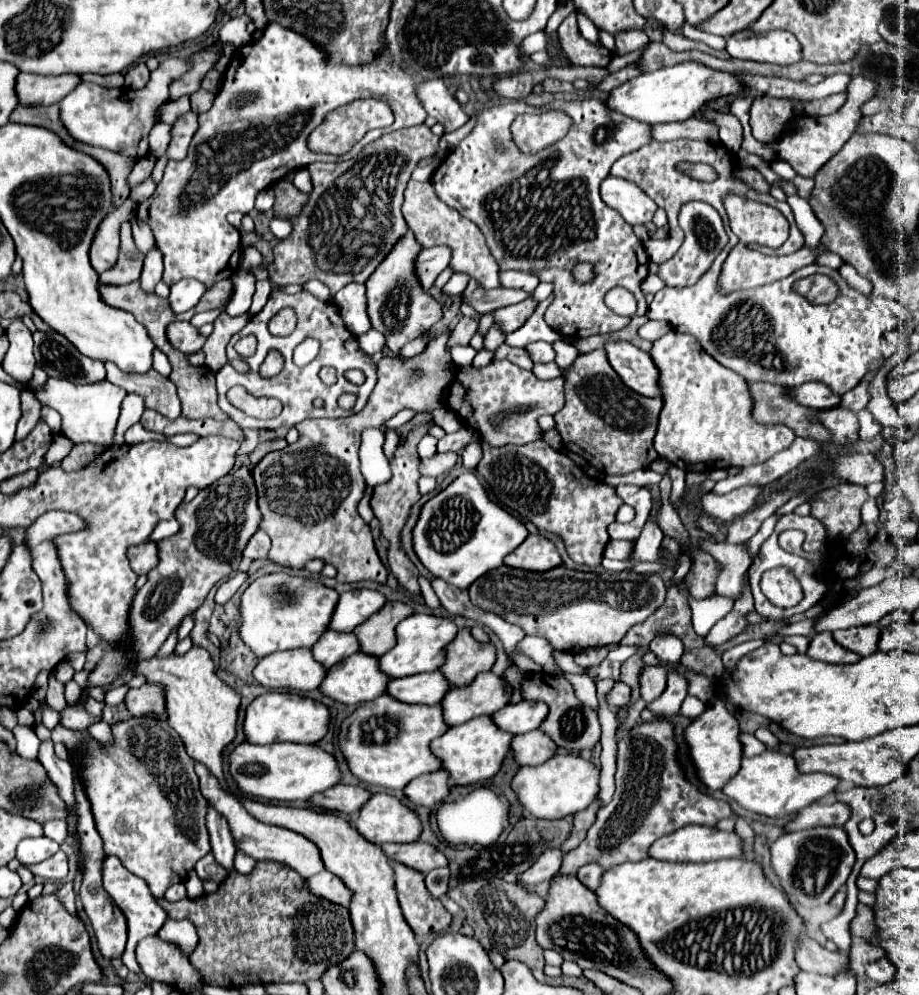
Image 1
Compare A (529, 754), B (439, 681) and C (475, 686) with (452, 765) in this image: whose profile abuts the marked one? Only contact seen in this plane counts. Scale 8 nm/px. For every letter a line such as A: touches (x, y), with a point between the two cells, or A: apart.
A: touches (509, 743)
B: apart
C: touches (469, 720)

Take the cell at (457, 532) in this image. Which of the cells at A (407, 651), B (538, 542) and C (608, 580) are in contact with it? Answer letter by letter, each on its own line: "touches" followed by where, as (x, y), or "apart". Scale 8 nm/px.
A: apart
B: touches (514, 549)
C: touches (484, 573)

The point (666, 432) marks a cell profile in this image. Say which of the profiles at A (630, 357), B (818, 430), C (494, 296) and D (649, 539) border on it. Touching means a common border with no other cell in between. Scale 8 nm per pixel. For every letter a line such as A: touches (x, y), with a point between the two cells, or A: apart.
A: touches (657, 371)
B: touches (769, 422)
C: apart
D: apart

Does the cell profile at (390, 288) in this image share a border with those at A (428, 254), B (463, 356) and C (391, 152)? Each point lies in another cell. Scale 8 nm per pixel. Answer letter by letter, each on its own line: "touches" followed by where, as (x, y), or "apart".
A: touches (414, 273)
B: apart
C: touches (386, 257)

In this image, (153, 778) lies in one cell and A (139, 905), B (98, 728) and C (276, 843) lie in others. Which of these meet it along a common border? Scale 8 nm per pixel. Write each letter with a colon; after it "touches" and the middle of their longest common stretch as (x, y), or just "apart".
A: touches (133, 873)
B: touches (98, 738)
C: touches (199, 784)

